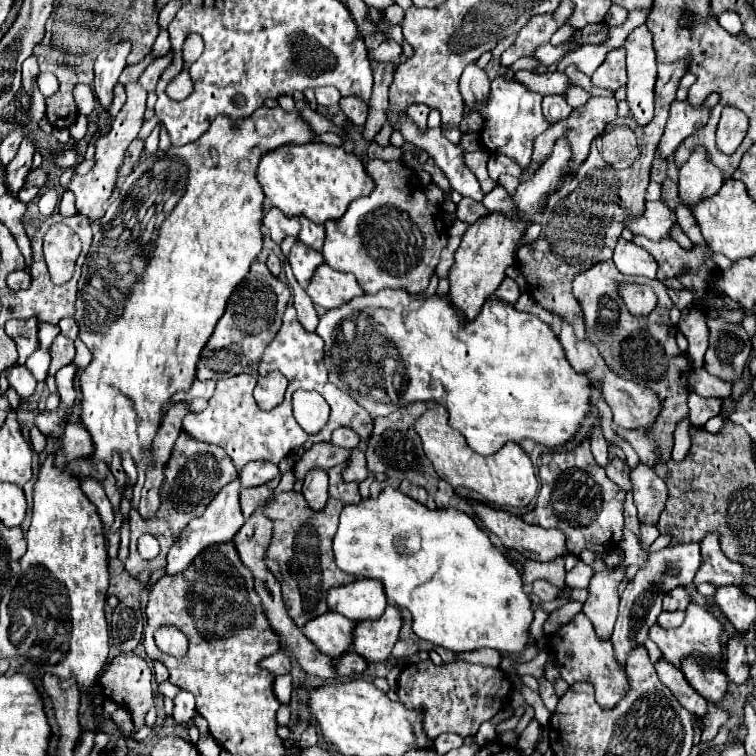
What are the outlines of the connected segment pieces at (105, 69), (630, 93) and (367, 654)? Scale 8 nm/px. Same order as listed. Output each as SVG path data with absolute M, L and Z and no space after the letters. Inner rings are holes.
M122 41L112 47L108 47L106 53L100 53L94 65L94 93L98 97L98 103L104 107L104 113L108 113L108 107L112 103L112 89L118 83L118 77L122 69L126 67L126 57L130 53L130 43Z
M636 27L624 41L624 49L628 53L626 101L638 127L646 127L654 117L656 83L656 51L652 47L652 33L648 27Z
M388 605L380 619L366 619L356 625L352 651L362 655L370 663L386 661L392 653L394 643L398 641L398 633L402 627L400 609Z

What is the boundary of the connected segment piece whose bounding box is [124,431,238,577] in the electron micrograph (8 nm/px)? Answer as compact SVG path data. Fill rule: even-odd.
M180 431L180 437L172 449L172 457L164 469L164 475L166 475L166 479L160 487L160 509L150 519L140 517L140 513L132 507L132 483L126 477L124 497L130 503L130 527L132 527L130 555L126 561L126 571L132 577L138 575L138 569L150 567L150 561L144 561L136 549L136 541L142 533L152 533L160 541L160 547L172 547L174 537L180 537L184 525L188 525L188 521L192 521L192 517L198 517L200 513L204 513L208 501L212 501L212 495L216 495L220 491L220 487L224 487L228 481L232 481L232 477L238 477L236 467L232 465L230 457L220 447L196 441L194 437L188 437L186 431Z

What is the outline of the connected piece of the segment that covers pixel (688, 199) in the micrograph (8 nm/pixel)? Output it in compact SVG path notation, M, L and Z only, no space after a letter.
M700 145L692 149L692 155L680 167L680 199L684 205L692 205L692 201L700 201L700 197L708 197L716 193L724 183L722 171L718 171L710 163L710 155Z

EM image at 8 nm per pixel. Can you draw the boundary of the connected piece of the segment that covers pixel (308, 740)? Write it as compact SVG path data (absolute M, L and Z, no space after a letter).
M310 723L300 737L300 747L308 747L308 745L316 745L316 743L318 743L318 733L316 733L316 727Z

